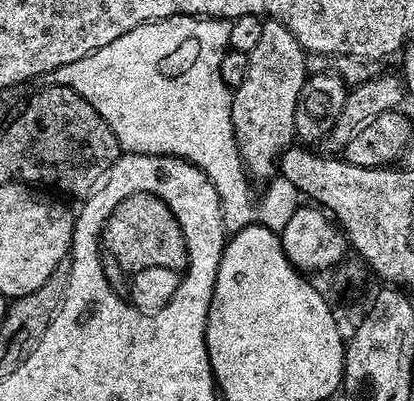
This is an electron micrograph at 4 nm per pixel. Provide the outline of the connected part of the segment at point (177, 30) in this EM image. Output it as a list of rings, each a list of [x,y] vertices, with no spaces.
[[[167,17],[161,21],[147,21],[144,25],[118,35],[114,43],[106,43],[98,51],[82,59],[74,59],[66,67],[58,67],[50,74],[51,84],[68,85],[106,119],[110,131],[118,139],[125,153],[145,153],[180,157],[197,165],[218,191],[222,207],[222,217],[228,217],[229,234],[245,229],[247,225],[264,225],[277,231],[290,223],[290,215],[298,211],[302,204],[302,194],[290,179],[279,175],[263,186],[264,194],[252,201],[253,182],[244,169],[244,160],[240,158],[240,149],[232,136],[232,95],[233,90],[222,83],[220,64],[228,43],[228,30],[220,19],[197,19],[195,17]]]

